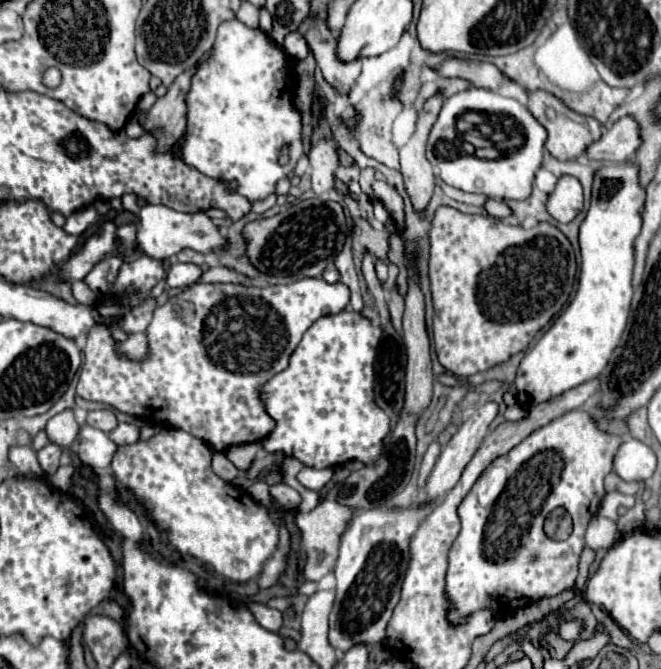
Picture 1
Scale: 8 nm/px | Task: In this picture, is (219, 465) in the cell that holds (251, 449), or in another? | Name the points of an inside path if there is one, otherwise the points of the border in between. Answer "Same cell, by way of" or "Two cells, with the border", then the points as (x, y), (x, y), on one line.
Two cells, with the border (225, 453), (226, 457), (228, 457), (228, 459), (230, 459), (230, 461), (234, 463), (234, 465), (239, 469), (239, 472), (241, 474)

